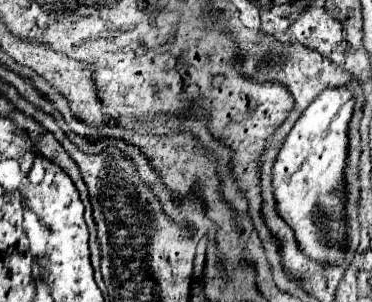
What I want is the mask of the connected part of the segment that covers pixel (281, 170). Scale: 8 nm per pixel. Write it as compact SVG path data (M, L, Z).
M326 89L316 101L310 103L310 107L296 121L272 169L272 183L274 183L274 197L278 203L278 211L288 221L288 225L292 225L300 249L316 261L342 263L342 253L340 253L344 245L342 189L344 189L344 165L346 165L346 143L348 143L346 131L348 131L348 121L352 117L352 107L354 107L352 95L346 89Z

